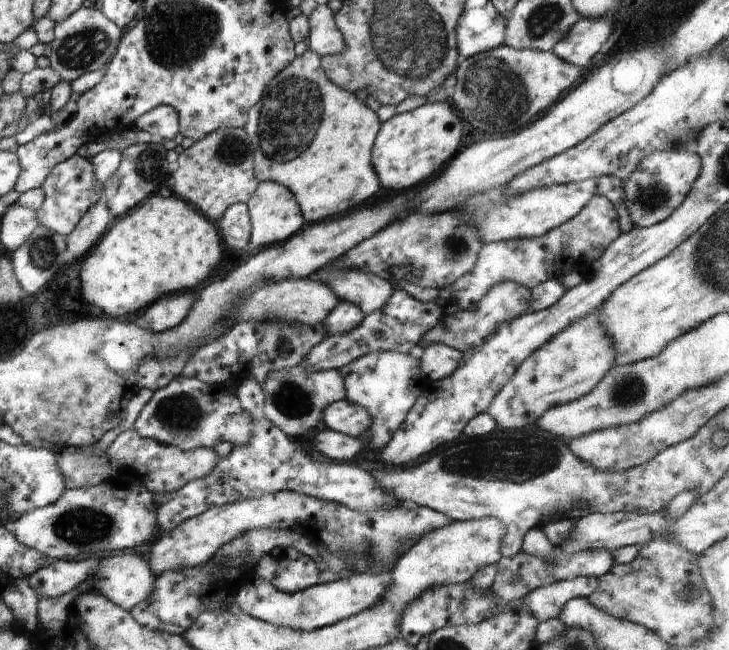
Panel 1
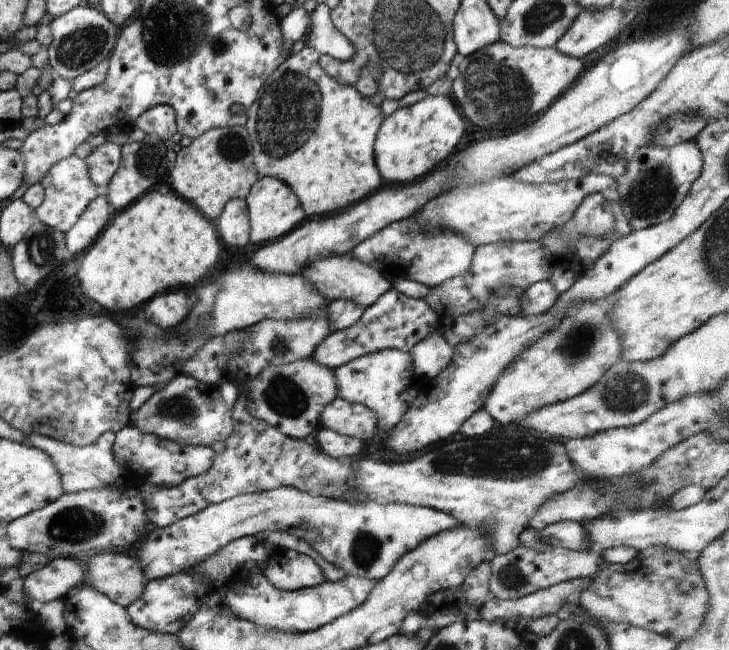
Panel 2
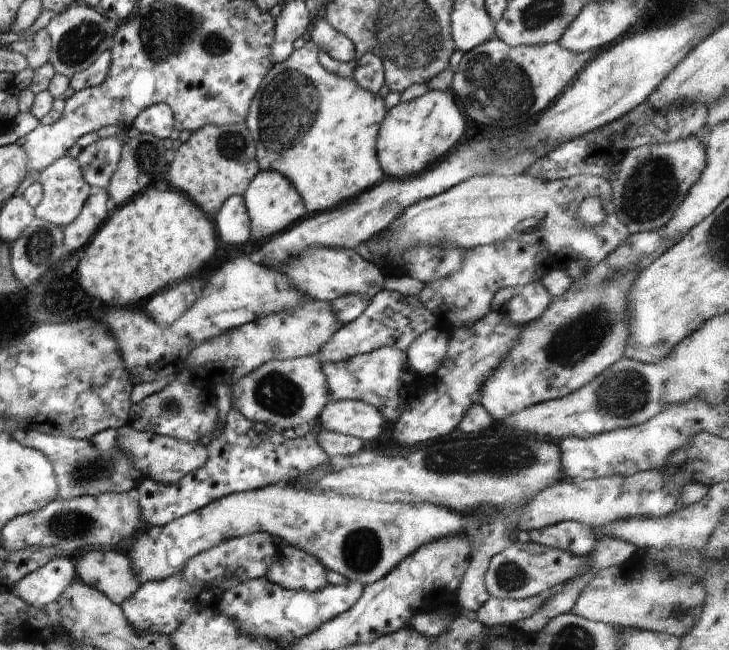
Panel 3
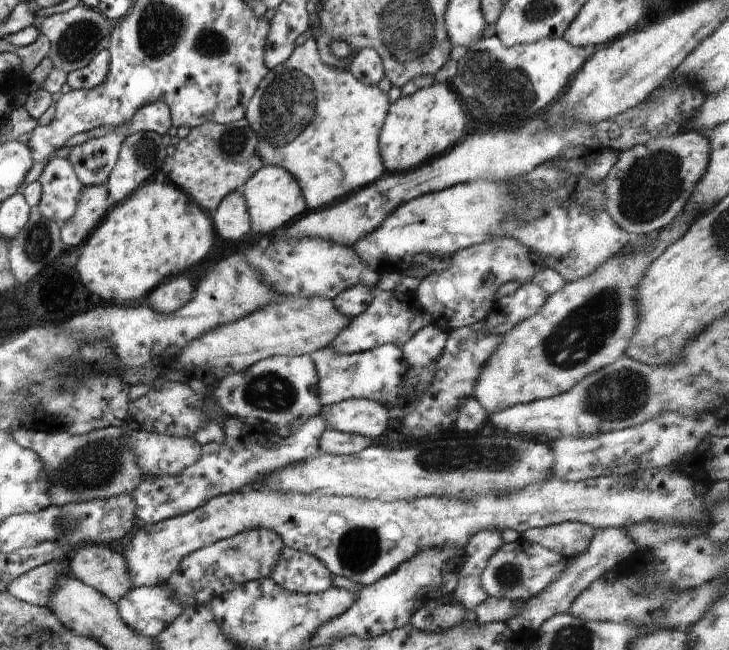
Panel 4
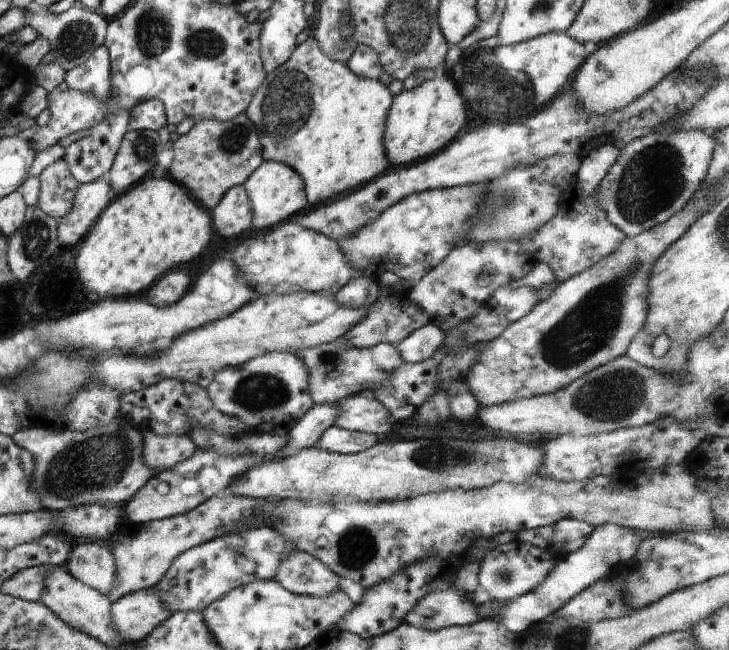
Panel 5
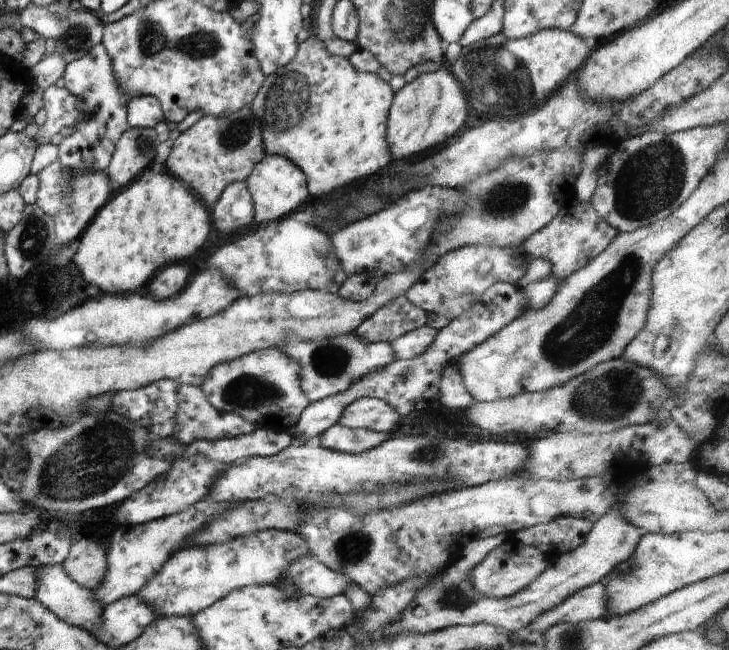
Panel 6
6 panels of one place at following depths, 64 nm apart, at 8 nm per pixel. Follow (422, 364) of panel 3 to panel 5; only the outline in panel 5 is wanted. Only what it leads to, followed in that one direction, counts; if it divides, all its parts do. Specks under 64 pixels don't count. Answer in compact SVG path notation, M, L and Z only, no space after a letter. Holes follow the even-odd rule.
M432 324L418 328L395 346L406 363L424 362L432 358L444 344L446 333Z

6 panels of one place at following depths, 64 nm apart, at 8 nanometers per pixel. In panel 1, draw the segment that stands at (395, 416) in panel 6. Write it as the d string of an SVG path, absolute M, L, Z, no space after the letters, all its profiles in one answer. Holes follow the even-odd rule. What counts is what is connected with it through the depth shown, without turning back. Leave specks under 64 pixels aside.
M348 400L334 401L323 410L321 426L354 438L364 436L372 424L372 416Z

